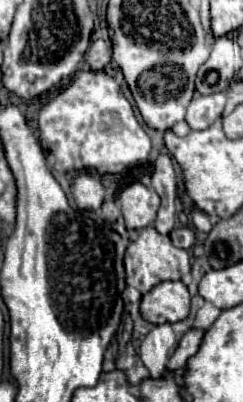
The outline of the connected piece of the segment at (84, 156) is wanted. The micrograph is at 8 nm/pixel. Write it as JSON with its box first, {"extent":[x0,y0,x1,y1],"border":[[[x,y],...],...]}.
{"extent":[37,72,151,174],"border":[[[79,72],[69,88],[41,108],[37,122],[47,164],[57,172],[93,168],[97,174],[119,174],[123,168],[147,160],[151,152],[151,138],[137,122],[119,84],[105,72]]]}

